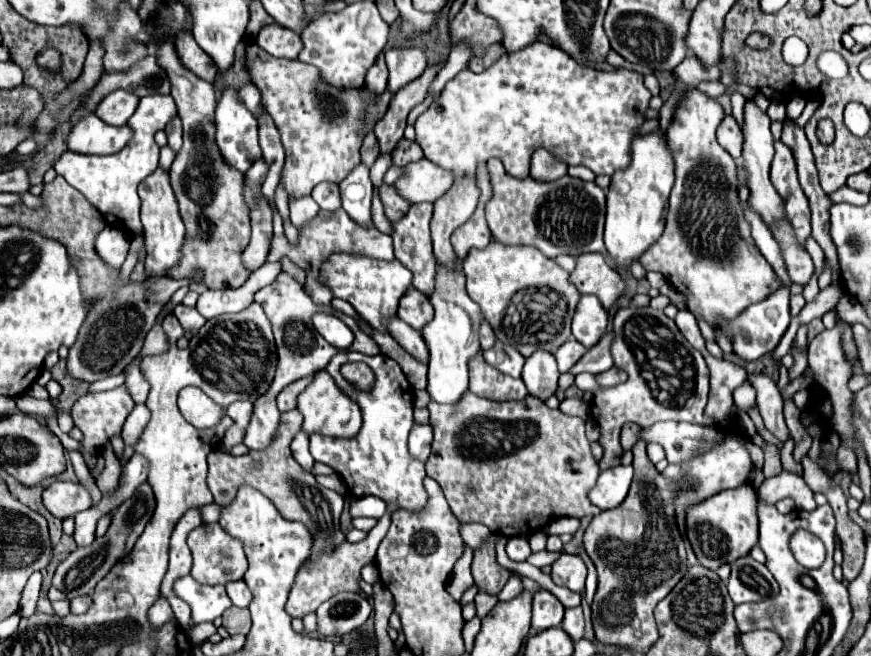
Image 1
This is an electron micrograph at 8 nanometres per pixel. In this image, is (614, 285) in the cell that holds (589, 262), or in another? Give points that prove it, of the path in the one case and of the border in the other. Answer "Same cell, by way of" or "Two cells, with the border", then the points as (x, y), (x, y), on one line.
Same cell, by way of (598, 278)

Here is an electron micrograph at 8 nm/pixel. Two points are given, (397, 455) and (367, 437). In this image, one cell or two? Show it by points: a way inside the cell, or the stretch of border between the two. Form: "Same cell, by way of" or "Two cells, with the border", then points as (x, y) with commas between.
Same cell, by way of (387, 448)

